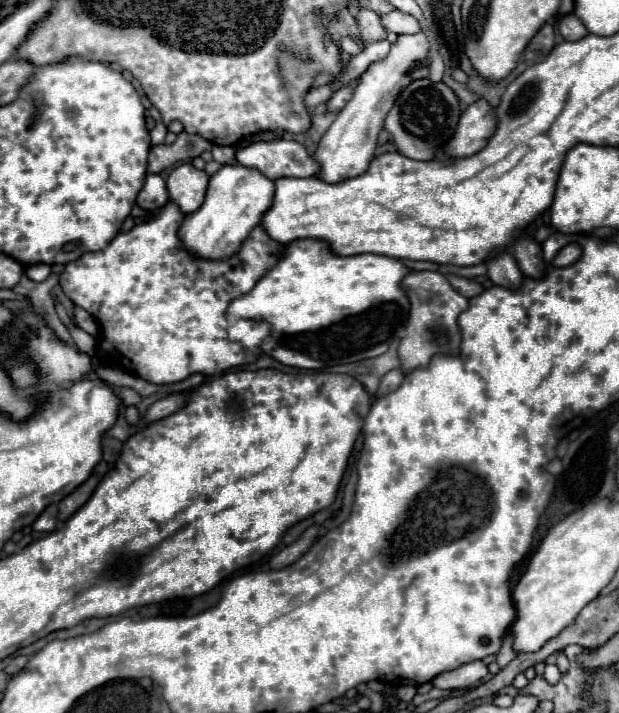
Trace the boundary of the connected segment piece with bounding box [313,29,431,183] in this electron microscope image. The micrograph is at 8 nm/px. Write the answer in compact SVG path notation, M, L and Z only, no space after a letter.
M419 29L413 35L397 35L397 41L391 45L391 51L387 53L387 57L367 67L367 71L359 79L359 85L353 91L351 101L337 113L337 119L321 137L317 151L313 153L313 159L319 163L319 173L317 173L319 179L327 183L339 183L367 171L375 155L375 145L377 145L377 137L383 127L385 115L393 107L397 95L413 79L429 77L429 67L427 67L429 49L431 49L431 43L423 29Z

